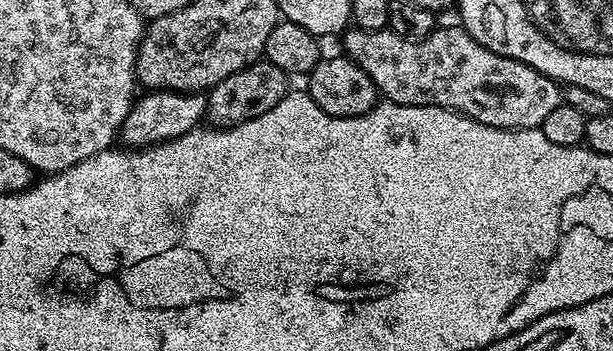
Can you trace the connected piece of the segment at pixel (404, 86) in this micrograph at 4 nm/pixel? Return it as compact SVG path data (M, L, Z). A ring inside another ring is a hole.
M355 25L343 32L343 54L367 73L374 81L377 92L389 103L414 105L415 107L445 107L448 111L456 111L460 115L470 117L482 125L490 125L507 131L537 129L546 121L546 116L553 109L558 109L562 101L562 87L556 80L538 73L530 65L522 61L514 61L494 53L486 45L480 45L470 37L463 26L437 26L425 39L407 39L390 30L367 31Z

